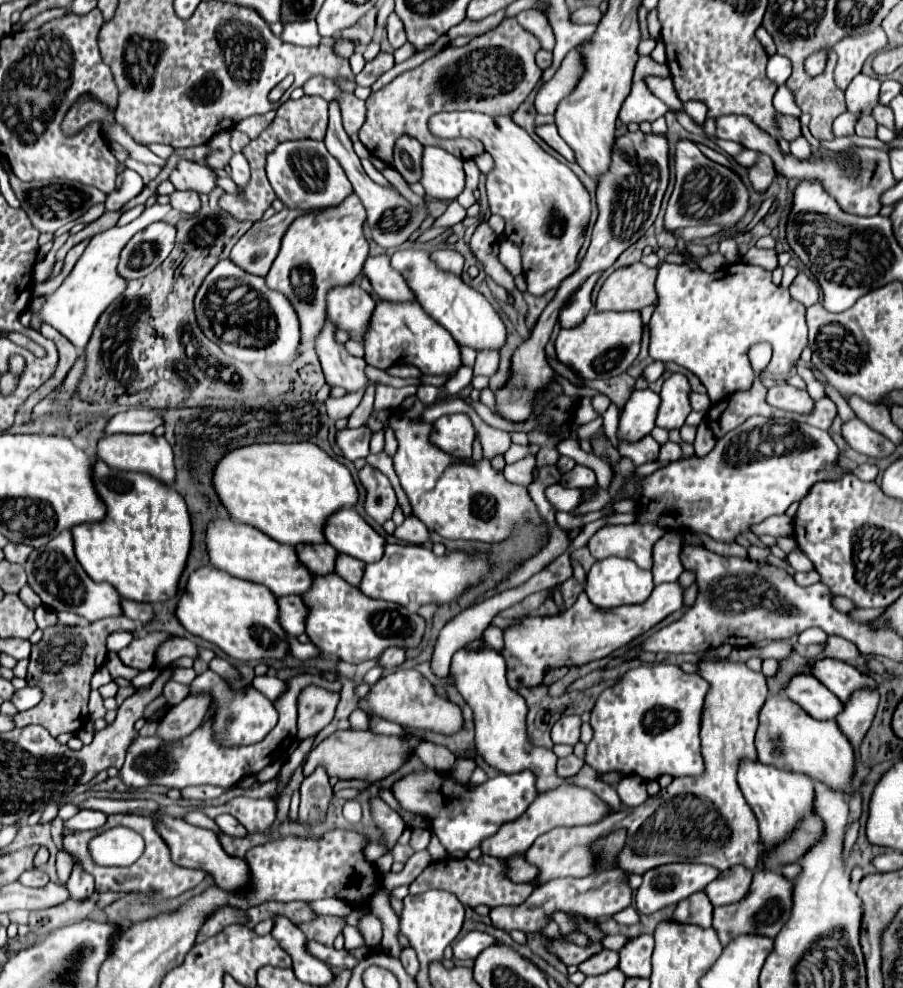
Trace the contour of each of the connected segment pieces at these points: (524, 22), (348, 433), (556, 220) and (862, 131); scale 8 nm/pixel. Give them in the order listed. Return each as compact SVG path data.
M526 10L526 12L520 12L516 16L516 20L518 20L518 24L522 28L532 32L540 40L544 50L552 52L552 48L554 48L554 32L552 32L552 28L550 28L550 24L548 24L548 20L546 20L546 16L542 12Z
M368 426L356 428L356 430L338 430L336 432L336 444L342 448L344 456L354 462L358 458L366 458L370 454L368 444L372 438L372 430Z
M440 112L430 118L430 130L440 138L460 138L474 136L484 142L488 154L492 154L496 168L486 176L486 192L490 212L504 218L504 236L514 242L522 252L522 268L528 284L528 292L534 296L544 296L548 290L558 290L564 278L578 270L578 252L584 242L584 230L590 220L590 196L578 176L544 152L520 126L512 122L510 116L486 116L478 112Z
M864 116L864 118L858 118L856 122L856 134L858 136L876 136L876 120L872 116Z

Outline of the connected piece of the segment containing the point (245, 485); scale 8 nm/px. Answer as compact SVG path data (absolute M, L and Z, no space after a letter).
M292 442L292 444L250 444L244 448L236 448L218 460L212 486L220 500L220 504L228 510L228 514L246 522L264 534L272 536L282 544L322 544L322 520L336 512L338 508L352 508L358 502L356 484L344 464L330 458L324 450L310 442Z

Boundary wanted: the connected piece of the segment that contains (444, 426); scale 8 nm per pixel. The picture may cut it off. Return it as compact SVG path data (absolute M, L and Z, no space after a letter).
M466 414L442 416L432 424L430 442L442 452L450 454L454 460L470 460L474 428Z

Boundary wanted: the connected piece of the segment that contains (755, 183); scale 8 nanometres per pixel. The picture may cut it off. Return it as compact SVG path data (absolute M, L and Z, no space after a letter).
M758 154L758 160L748 170L750 188L762 194L762 192L768 190L772 180L774 180L774 162L772 162L772 158L768 154Z

